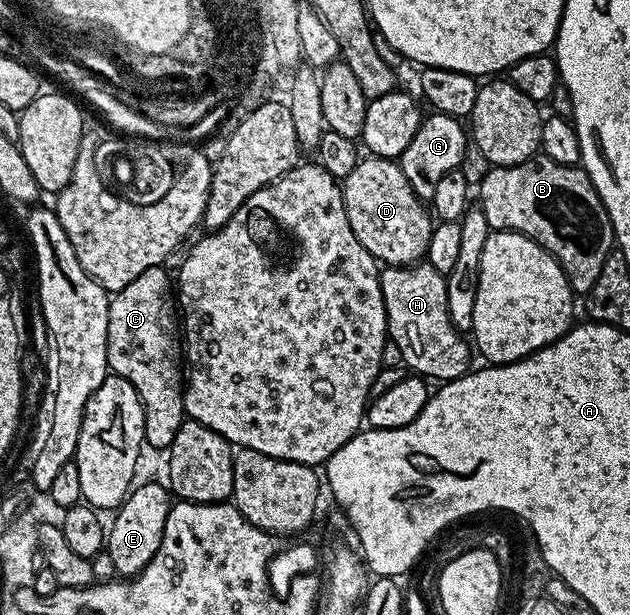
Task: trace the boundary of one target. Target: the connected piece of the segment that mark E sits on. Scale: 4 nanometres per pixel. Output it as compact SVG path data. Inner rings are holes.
M145 482L134 485L125 501L117 507L112 515L113 523L107 526L107 549L111 561L115 563L117 574L122 579L133 577L147 566L151 556L159 552L159 544L163 540L163 528L167 524L171 491L168 485L157 482Z

